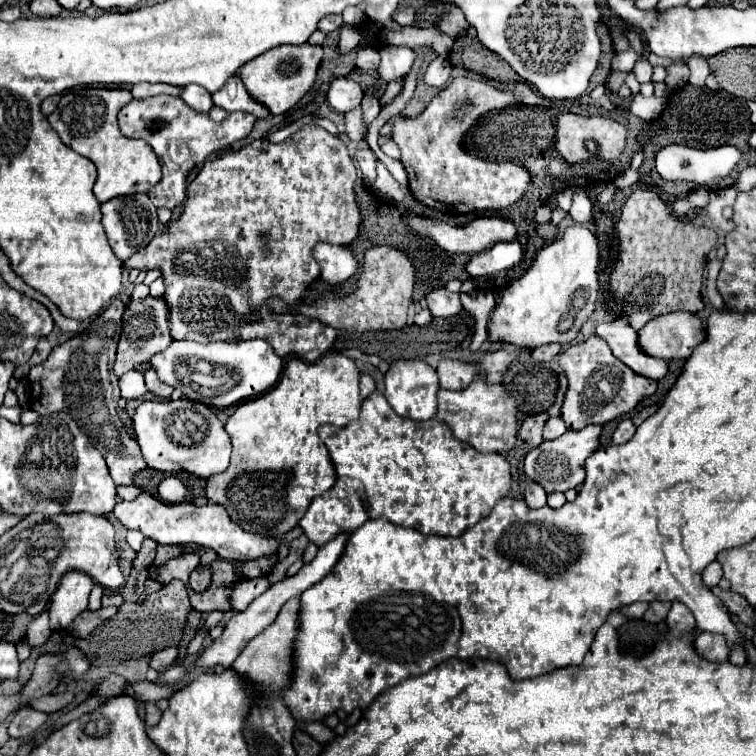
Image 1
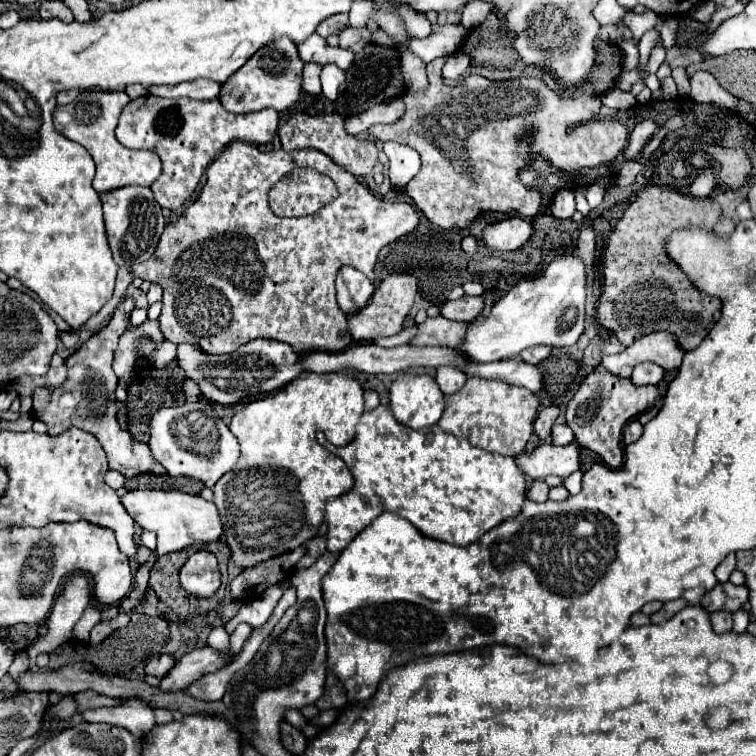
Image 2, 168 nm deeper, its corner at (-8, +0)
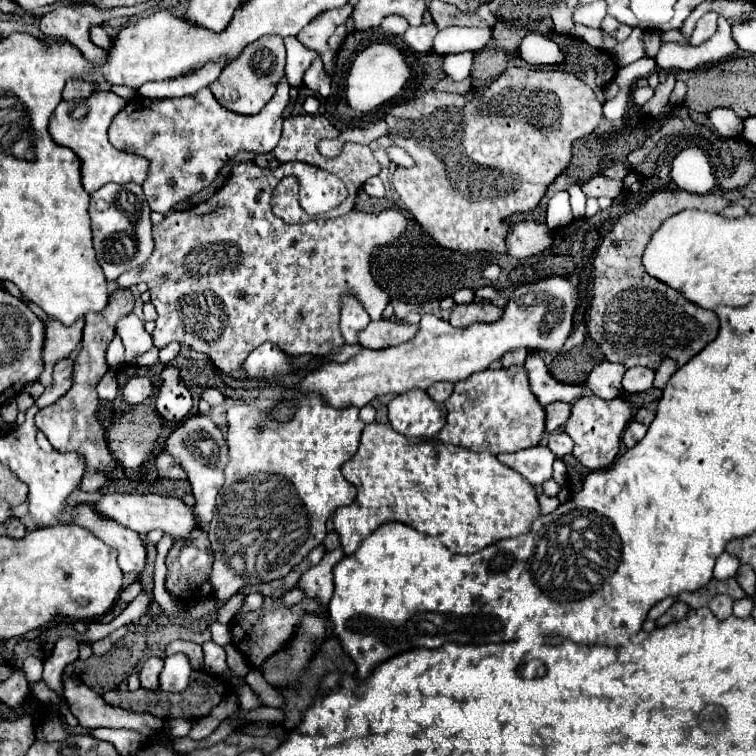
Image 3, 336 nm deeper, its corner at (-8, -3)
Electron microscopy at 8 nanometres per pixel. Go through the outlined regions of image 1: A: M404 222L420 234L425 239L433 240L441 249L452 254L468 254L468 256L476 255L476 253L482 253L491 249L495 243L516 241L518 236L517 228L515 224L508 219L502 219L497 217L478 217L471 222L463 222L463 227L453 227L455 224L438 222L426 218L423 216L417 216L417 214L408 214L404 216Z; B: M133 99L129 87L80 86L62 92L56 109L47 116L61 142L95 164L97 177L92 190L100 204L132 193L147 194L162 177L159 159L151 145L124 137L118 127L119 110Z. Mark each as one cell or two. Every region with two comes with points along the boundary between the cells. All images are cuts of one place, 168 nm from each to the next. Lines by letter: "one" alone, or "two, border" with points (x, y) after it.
A: one
B: one

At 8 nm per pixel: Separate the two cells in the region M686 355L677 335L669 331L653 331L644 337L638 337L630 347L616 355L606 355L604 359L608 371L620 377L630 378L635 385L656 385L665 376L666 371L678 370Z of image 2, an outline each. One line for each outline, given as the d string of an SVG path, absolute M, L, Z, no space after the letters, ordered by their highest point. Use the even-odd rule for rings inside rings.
M653 331L638 337L630 347L616 355L606 355L604 359L608 371L620 377L630 378L635 365L652 362L666 371L678 370L686 355L677 335L669 331Z
M642 362L635 365L631 381L635 385L656 385L660 383L661 379L665 376L666 370L663 367L656 365L652 362Z

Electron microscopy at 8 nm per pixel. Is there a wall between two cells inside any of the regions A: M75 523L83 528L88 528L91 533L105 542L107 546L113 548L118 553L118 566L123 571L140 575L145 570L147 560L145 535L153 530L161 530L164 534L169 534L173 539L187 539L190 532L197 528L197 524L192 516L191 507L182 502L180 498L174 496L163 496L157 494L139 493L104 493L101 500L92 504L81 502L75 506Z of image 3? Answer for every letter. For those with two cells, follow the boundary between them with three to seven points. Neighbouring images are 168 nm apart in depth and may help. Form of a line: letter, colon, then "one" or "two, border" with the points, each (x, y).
A: two, border (90, 504), (89, 508), (99, 517), (111, 519), (143, 536)

